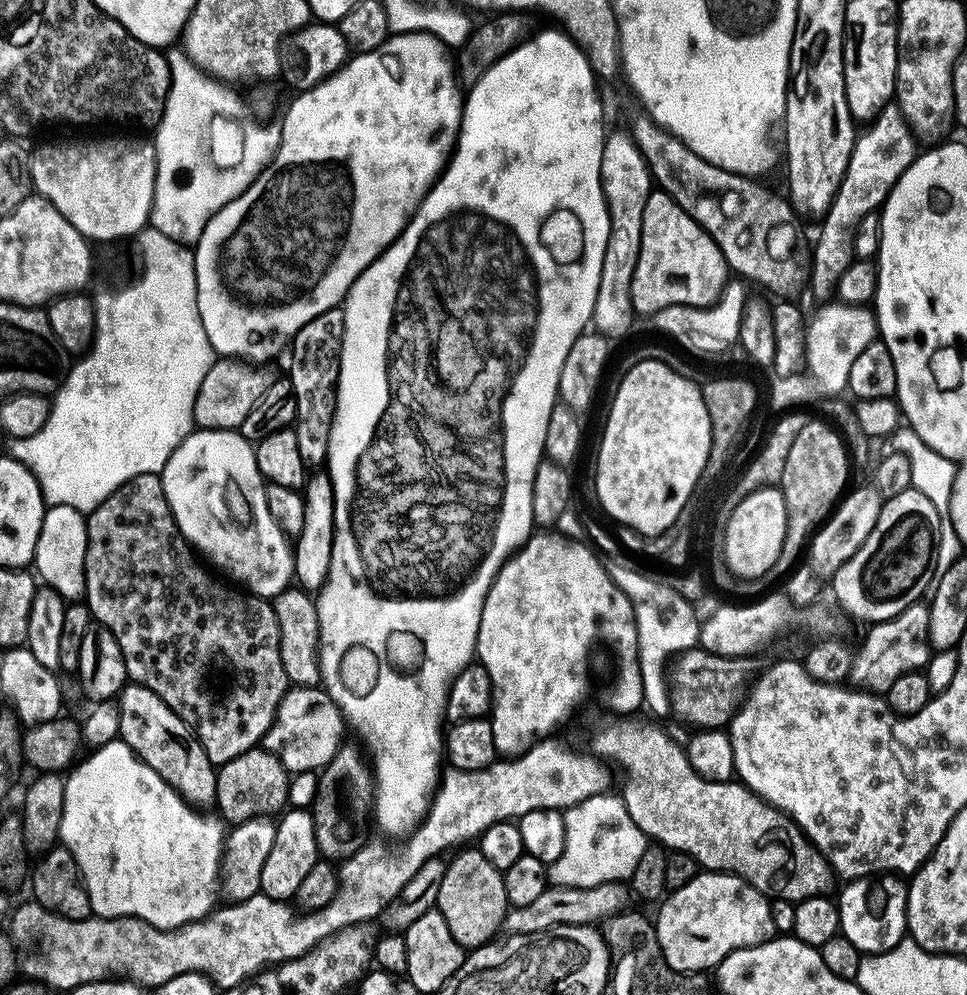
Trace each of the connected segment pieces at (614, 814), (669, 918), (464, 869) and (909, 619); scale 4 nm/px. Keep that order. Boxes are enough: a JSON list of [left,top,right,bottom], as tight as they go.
[[547,795,650,888],[654,871,776,973],[434,846,510,949],[850,602,930,694]]

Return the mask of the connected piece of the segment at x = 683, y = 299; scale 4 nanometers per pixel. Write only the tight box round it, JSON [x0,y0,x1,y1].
[632,192,729,314]

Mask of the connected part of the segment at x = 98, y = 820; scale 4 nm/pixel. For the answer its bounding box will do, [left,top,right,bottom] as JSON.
[58,740,226,928]

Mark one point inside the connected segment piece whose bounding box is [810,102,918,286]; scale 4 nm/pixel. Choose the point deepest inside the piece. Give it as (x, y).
(882, 153)

